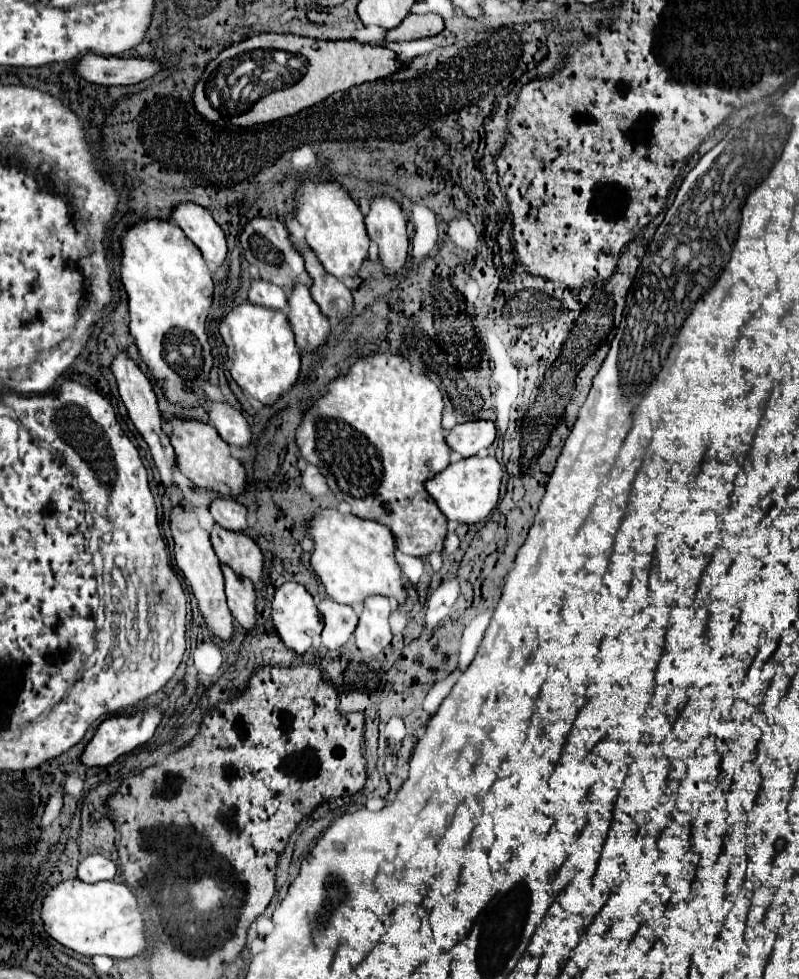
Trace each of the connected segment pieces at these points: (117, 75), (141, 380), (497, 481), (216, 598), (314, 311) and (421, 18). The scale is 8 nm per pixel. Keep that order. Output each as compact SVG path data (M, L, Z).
M87 55L75 67L77 75L97 85L133 85L153 77L163 69L165 65L153 59L141 59L141 57L119 59L119 57L99 57L99 55Z
M121 353L115 361L113 361L113 375L117 379L117 385L119 385L119 395L129 411L129 419L133 421L133 425L137 427L137 431L141 433L141 437L145 439L151 455L153 455L153 461L161 473L161 481L165 485L165 491L167 495L173 495L173 487L175 487L175 481L173 481L173 471L177 467L177 461L175 461L175 451L171 447L171 441L169 441L169 435L163 433L163 417L161 417L161 411L157 407L157 397L153 393L153 387L149 383L149 379L143 375L143 371L125 355Z
M471 457L451 463L445 471L437 473L425 483L429 495L437 501L441 513L449 521L459 523L479 523L483 521L499 501L499 487L503 479L501 463L495 457Z
M173 509L173 513L171 513L171 533L173 533L173 541L175 541L177 567L183 571L183 577L187 579L187 583L191 587L207 627L211 629L211 633L215 637L219 637L223 641L231 641L233 633L235 633L233 615L231 615L231 611L227 607L227 601L225 601L223 573L221 573L219 559L215 557L215 551L211 547L209 533L199 527L199 521L197 521L197 515L195 515L193 509L187 509L187 513L179 513L179 509Z
M295 285L295 291L291 291L287 317L295 333L295 343L303 353L315 353L327 343L329 321L305 285Z
M437 13L407 15L399 27L387 31L387 41L415 41L423 37L433 37L439 35L443 27L443 19Z

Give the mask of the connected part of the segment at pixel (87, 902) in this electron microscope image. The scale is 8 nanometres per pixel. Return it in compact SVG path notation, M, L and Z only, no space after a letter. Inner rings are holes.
M89 855L79 863L79 879L55 885L43 901L41 919L45 931L71 951L81 955L107 955L119 959L139 957L147 949L145 921L139 911L137 897L127 885L109 881L117 873L115 861L103 855ZM85 881L85 883L83 883ZM99 881L99 883L97 883ZM93 883L93 885L89 885Z

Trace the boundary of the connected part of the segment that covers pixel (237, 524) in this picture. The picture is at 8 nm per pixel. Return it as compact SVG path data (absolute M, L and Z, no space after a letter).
M231 497L215 499L209 509L211 509L211 515L213 515L215 523L221 525L227 531L241 533L249 527L247 525L247 509Z

